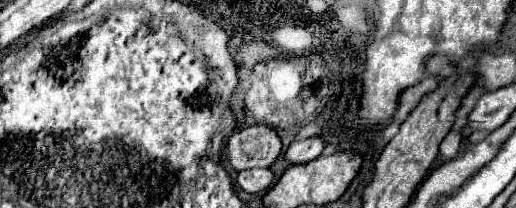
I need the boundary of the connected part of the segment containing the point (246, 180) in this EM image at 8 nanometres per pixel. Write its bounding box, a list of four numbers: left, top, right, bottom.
[237,168,273,192]

